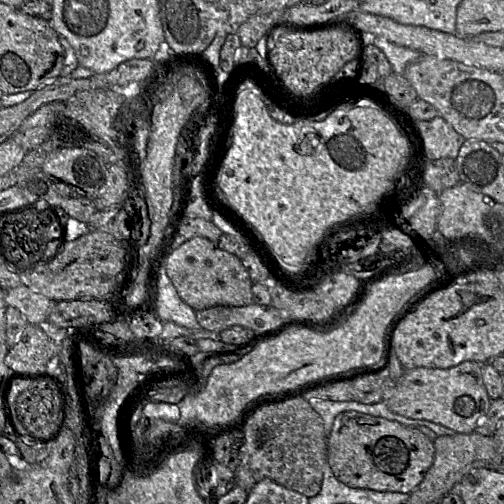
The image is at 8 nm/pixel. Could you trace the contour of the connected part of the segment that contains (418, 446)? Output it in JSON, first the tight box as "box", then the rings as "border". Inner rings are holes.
{"box":[327,411,434,494],"border":[[[356,411],[339,413],[327,436],[327,462],[335,478],[351,488],[410,494],[434,461],[434,444],[415,427]]]}

